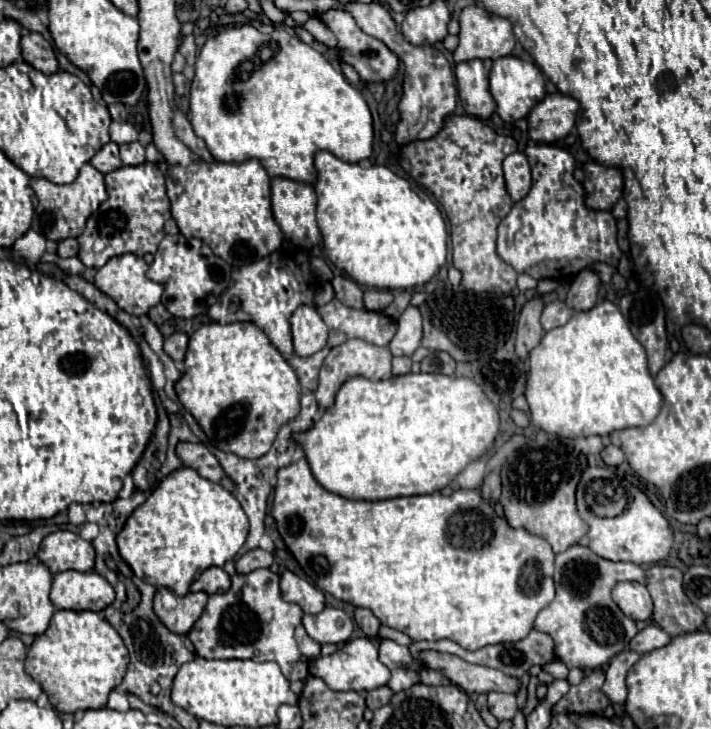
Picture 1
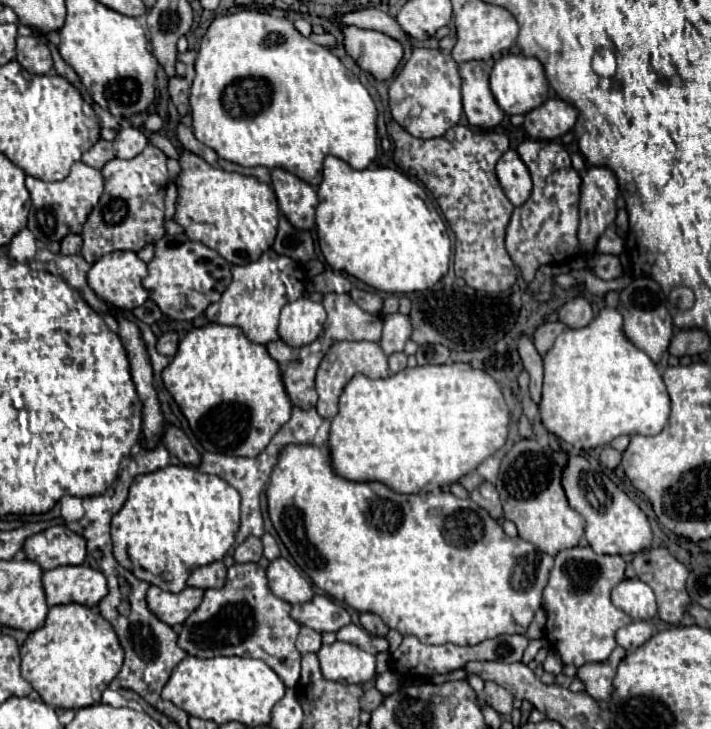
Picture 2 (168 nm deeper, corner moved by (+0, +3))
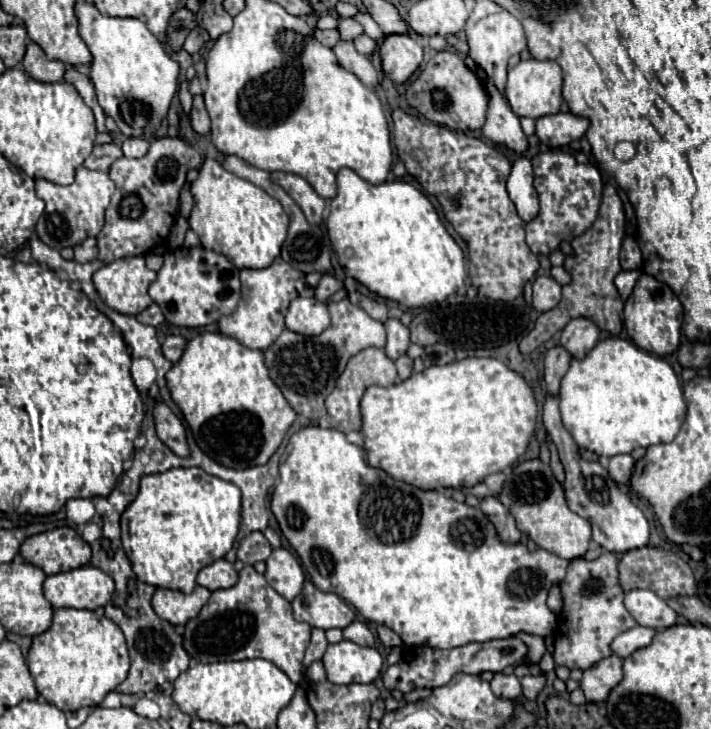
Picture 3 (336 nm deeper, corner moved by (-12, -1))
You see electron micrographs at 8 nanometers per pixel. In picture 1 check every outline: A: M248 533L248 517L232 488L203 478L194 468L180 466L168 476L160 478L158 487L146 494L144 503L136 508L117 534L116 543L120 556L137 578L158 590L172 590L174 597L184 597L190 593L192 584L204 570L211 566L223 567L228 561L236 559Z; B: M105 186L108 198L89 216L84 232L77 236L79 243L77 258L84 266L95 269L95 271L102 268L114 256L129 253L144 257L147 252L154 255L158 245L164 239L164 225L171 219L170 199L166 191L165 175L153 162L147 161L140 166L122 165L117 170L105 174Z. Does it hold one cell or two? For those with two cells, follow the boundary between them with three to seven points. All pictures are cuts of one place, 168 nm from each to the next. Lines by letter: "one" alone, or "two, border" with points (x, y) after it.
A: one
B: one

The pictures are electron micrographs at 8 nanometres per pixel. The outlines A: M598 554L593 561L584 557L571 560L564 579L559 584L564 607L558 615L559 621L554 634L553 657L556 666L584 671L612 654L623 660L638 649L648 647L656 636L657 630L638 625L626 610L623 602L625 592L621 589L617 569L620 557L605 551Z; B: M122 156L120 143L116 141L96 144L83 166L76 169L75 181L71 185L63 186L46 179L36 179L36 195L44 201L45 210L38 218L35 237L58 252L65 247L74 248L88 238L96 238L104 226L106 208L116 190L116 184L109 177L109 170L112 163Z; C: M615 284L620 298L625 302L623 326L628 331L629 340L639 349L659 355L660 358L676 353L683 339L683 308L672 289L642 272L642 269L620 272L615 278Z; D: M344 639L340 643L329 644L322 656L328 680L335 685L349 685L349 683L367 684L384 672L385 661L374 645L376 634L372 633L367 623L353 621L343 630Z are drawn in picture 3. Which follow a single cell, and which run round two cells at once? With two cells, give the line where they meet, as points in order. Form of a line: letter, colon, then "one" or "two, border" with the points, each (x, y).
A: two, border (636, 623), (634, 626), (623, 630), (610, 643), (613, 653)
B: two, border (82, 166), (95, 169), (108, 172)
C: two, border (642, 272), (633, 287), (625, 302)
D: two, border (344, 639), (346, 638), (363, 646), (371, 646), (373, 648)

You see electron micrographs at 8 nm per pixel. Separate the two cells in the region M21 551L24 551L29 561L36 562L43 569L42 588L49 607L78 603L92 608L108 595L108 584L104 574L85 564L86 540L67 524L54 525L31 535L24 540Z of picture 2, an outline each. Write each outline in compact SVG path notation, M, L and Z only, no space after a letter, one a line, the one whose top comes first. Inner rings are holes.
M65 524L48 527L26 538L21 551L29 561L48 571L64 565L85 564L87 547L84 537Z
M88 564L64 565L43 571L42 588L49 607L78 603L92 608L108 595L106 577Z

